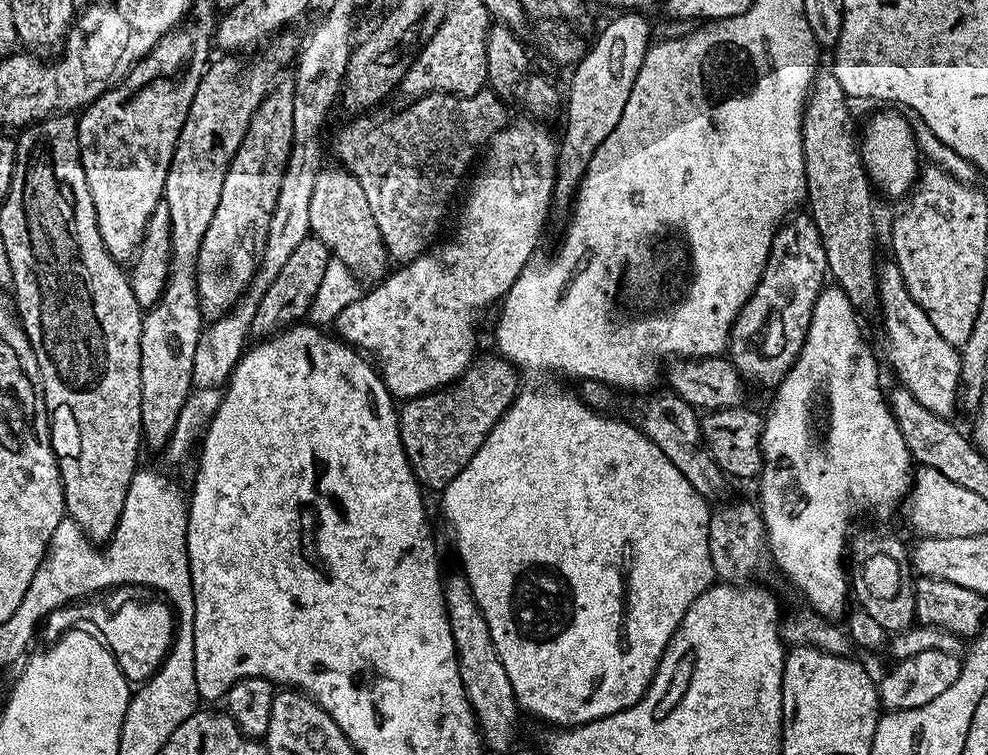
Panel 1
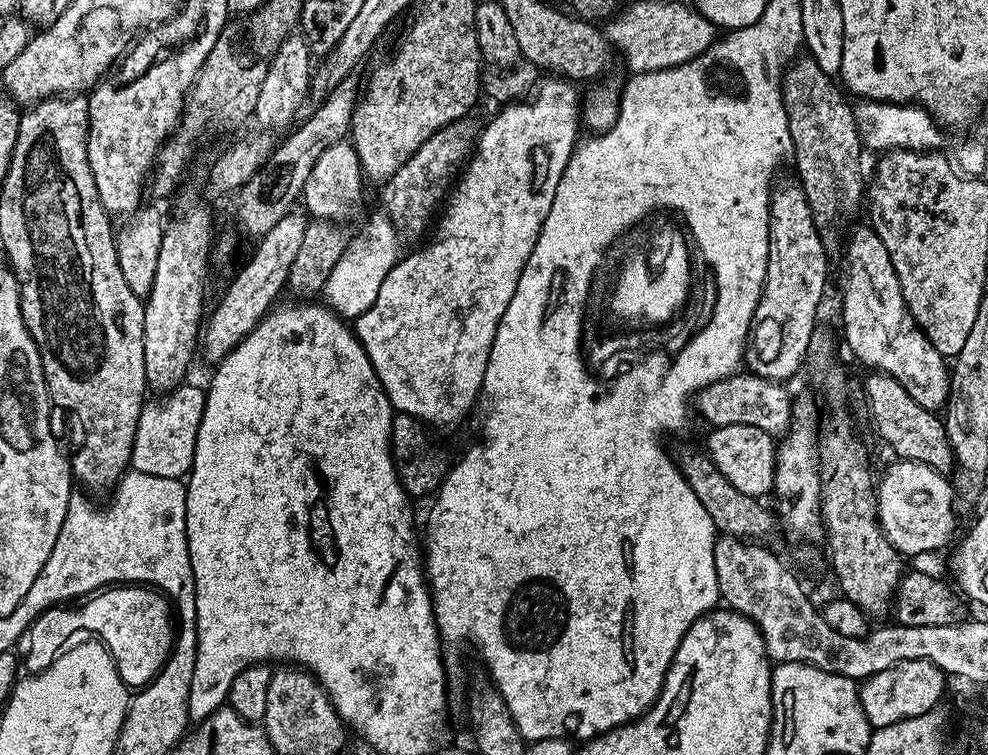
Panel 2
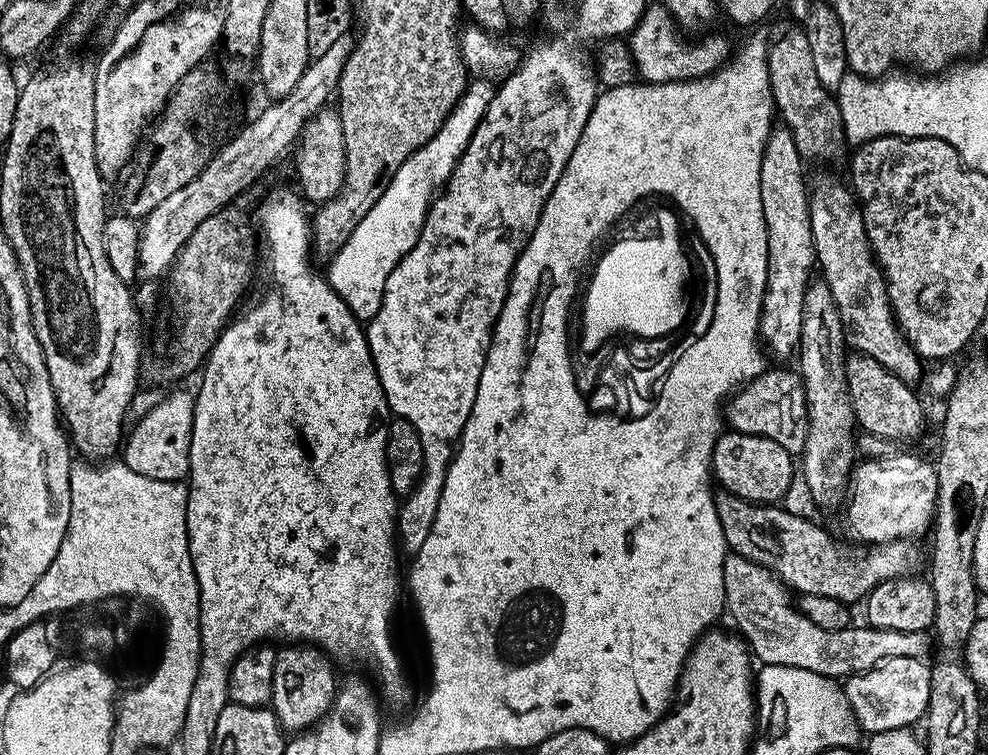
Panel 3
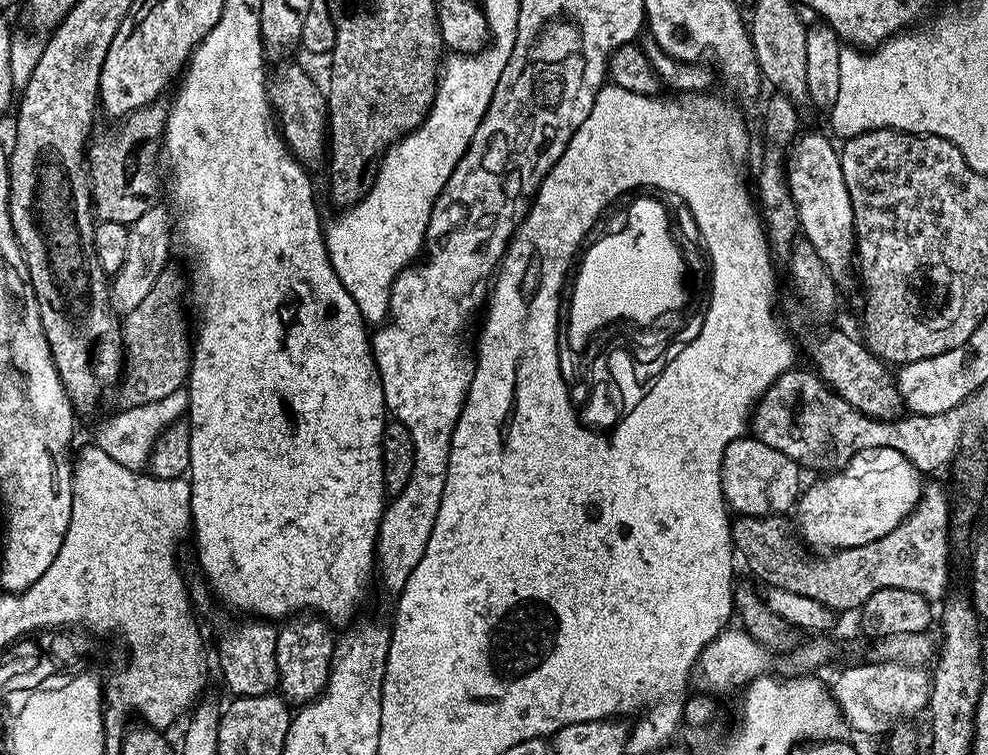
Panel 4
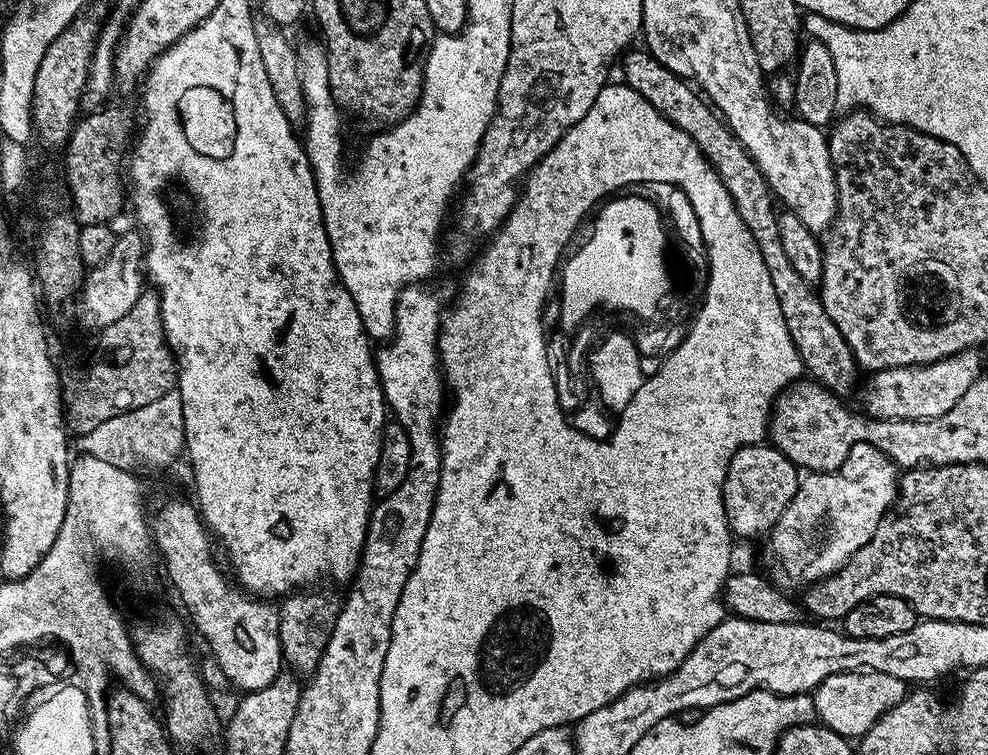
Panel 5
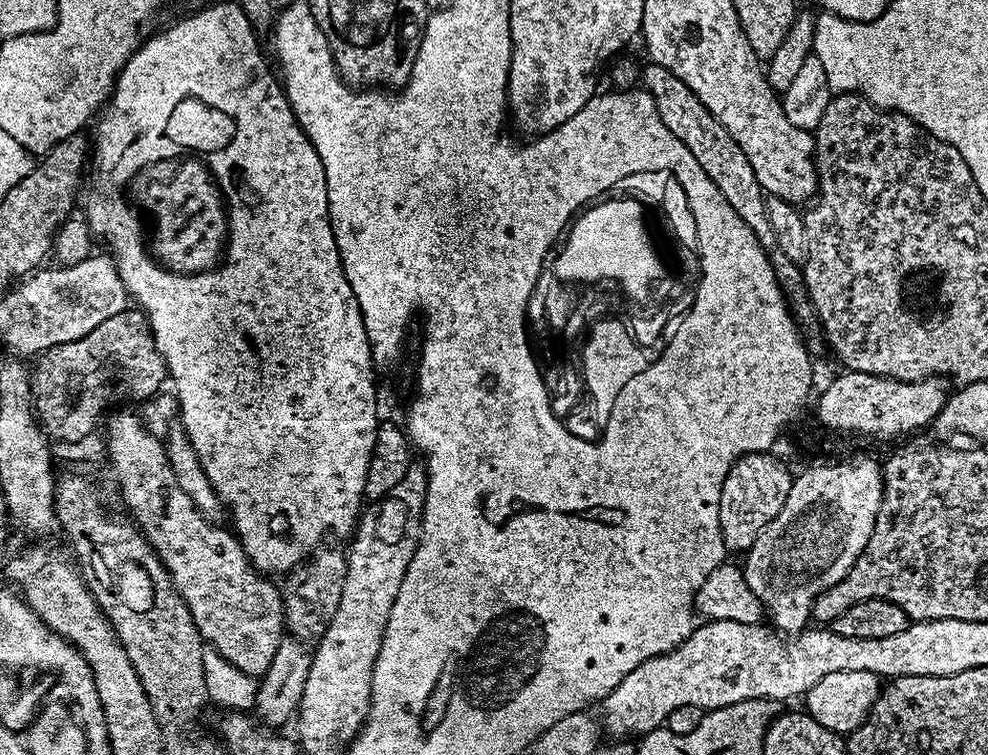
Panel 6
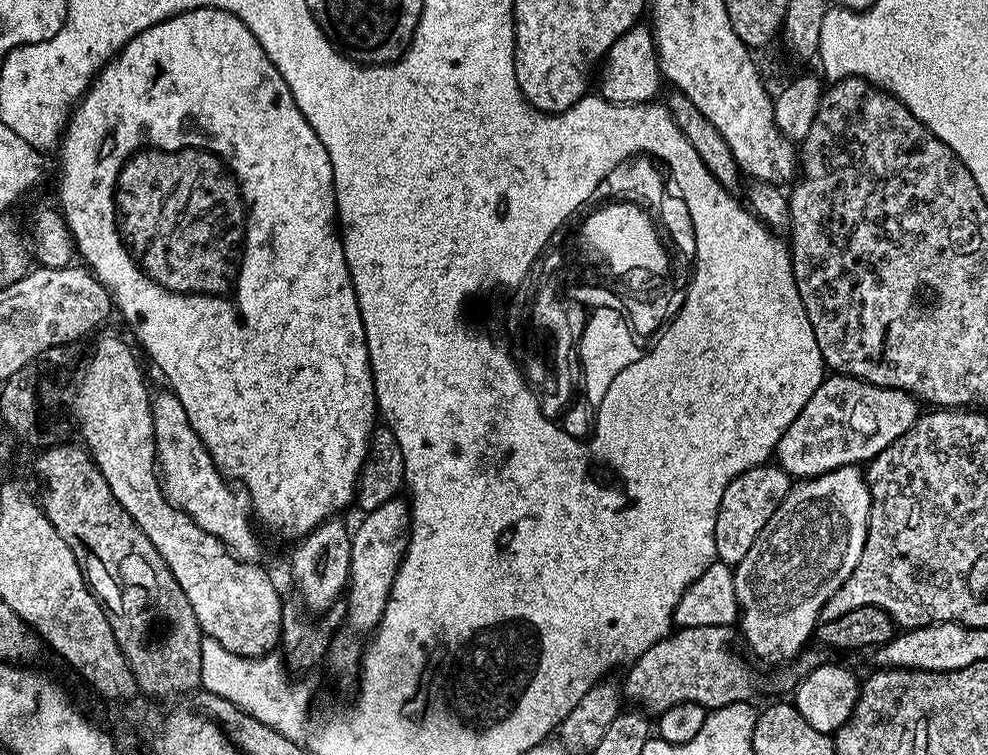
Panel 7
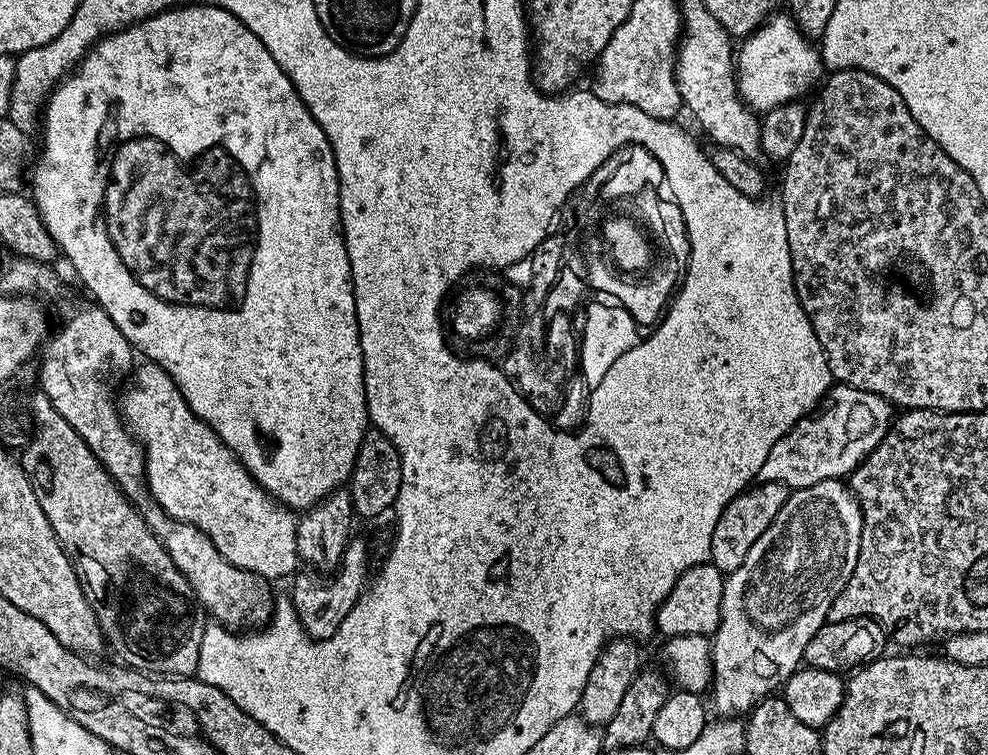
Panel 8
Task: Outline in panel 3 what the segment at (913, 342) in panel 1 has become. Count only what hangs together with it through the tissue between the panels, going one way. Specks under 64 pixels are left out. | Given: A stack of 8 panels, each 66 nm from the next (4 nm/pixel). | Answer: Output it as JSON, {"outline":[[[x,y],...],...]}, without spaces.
{"outline":[[[820,176],[810,184],[808,210],[810,230],[814,238],[816,263],[822,278],[834,294],[838,314],[844,323],[844,335],[849,349],[864,353],[880,362],[888,371],[915,385],[920,376],[921,357],[901,332],[892,315],[892,304],[888,301],[888,283],[880,271],[876,257],[872,255],[872,244],[866,234],[864,219],[857,207],[858,201],[847,183],[838,184],[832,176]]]}

